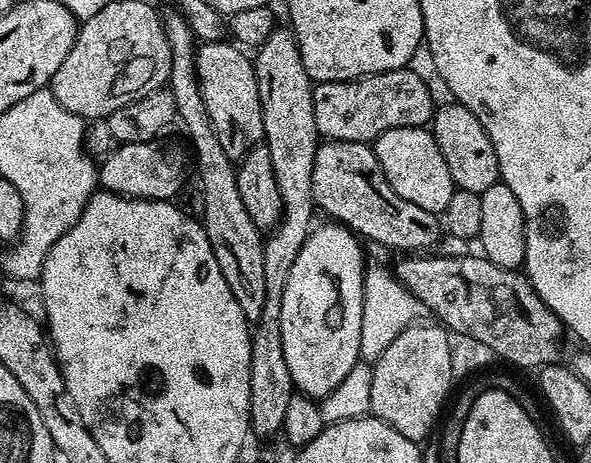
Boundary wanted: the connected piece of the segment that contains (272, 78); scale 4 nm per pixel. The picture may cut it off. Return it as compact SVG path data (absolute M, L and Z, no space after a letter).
M276 26L273 33L269 33L269 37L254 52L253 62L255 65L255 76L257 77L257 89L259 90L259 100L261 101L261 113L263 114L263 138L269 149L269 157L273 157L273 173L277 176L277 189L281 189L281 201L283 202L283 215L279 218L278 223L273 228L273 233L268 234L263 240L263 256L265 257L265 309L261 309L261 317L257 326L251 332L251 360L249 361L249 417L251 418L250 434L252 436L260 435L261 438L267 439L270 435L278 436L283 430L283 422L285 421L285 412L289 406L289 397L293 394L293 384L291 374L289 373L289 365L285 365L285 345L281 345L281 297L285 293L285 281L289 281L289 273L293 269L293 261L297 261L297 253L301 253L301 245L305 245L307 236L313 230L313 222L311 223L311 214L316 214L317 208L313 201L313 157L317 157L317 149L321 142L321 136L317 129L317 121L313 117L313 93L311 92L313 81L307 75L305 65L301 61L301 53L299 46L295 40L295 32L290 26Z

